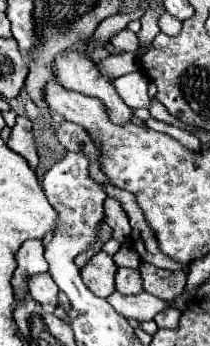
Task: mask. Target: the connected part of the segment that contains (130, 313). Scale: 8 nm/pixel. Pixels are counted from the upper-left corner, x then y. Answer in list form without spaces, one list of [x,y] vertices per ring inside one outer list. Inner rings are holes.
[[[112,292],[106,300],[124,318],[134,318],[138,322],[154,320],[154,316],[158,312],[162,312],[162,310],[166,310],[170,306],[168,302],[162,302],[160,298],[156,298],[156,296],[148,294],[148,292],[142,292],[142,294],[136,294],[136,296],[124,296],[120,292]]]

